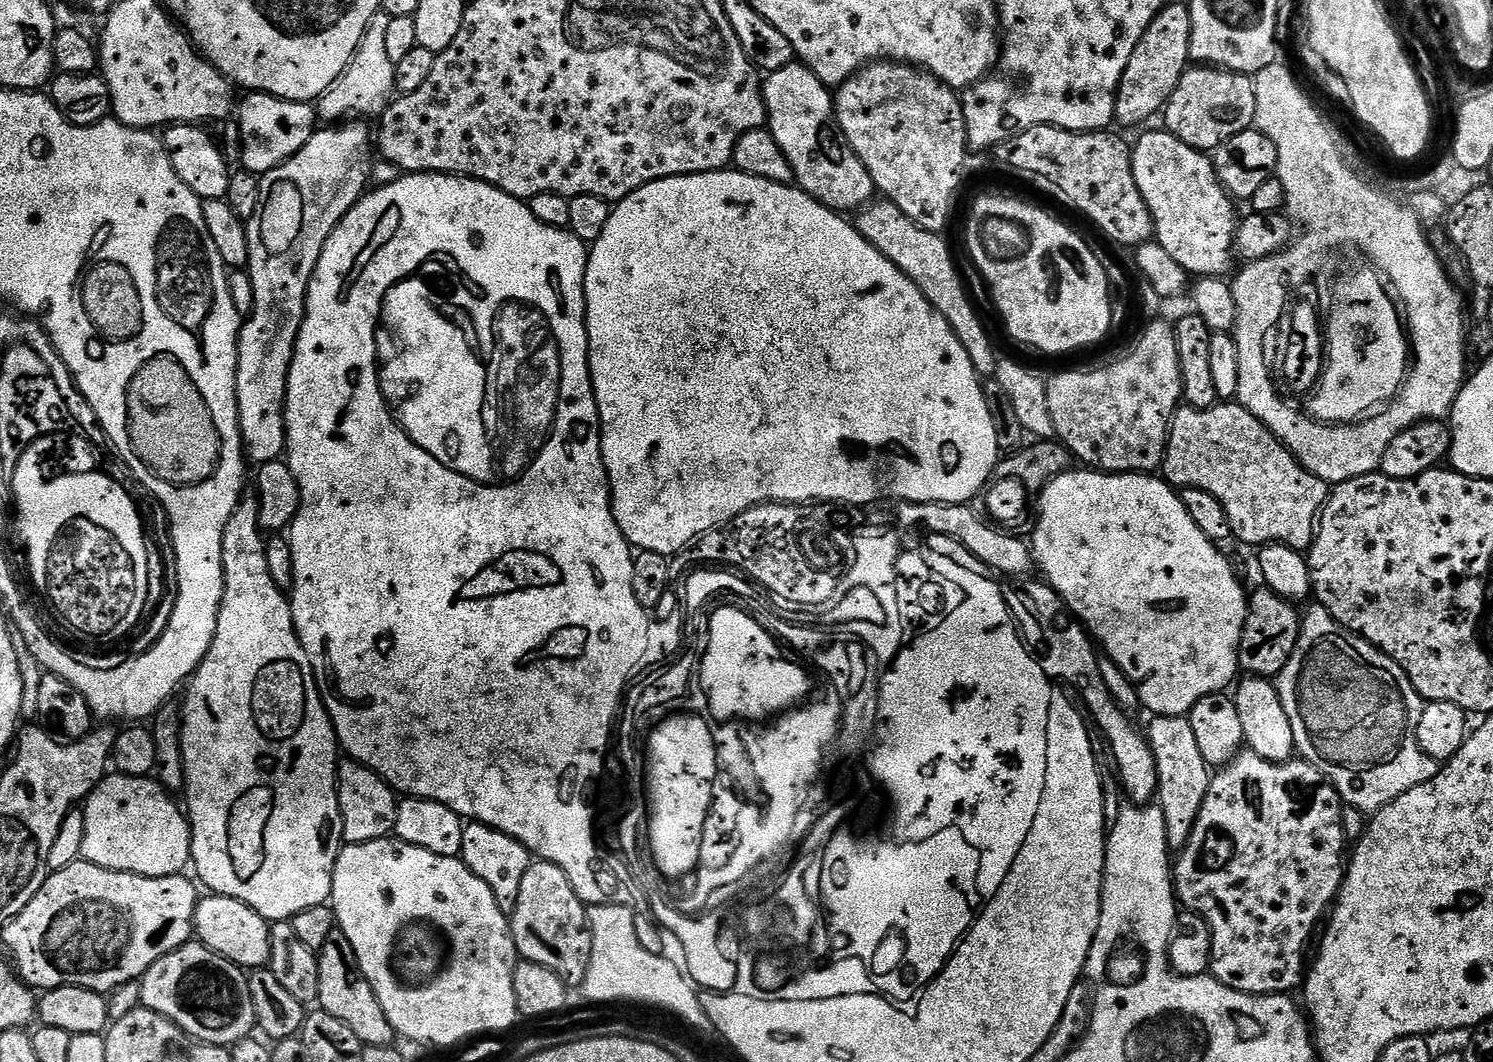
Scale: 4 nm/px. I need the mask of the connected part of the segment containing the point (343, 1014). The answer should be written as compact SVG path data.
M339 930L332 932L330 938L326 938L326 946L322 946L318 955L320 958L318 1004L323 1012L334 1014L334 1018L346 1022L346 1026L350 1026L350 1030L358 1034L358 1038L365 1046L392 1044L397 1039L396 1031L394 1026L390 1026L366 974L362 974L358 966L358 954L354 954L354 946L350 946L350 938L346 938L346 934Z

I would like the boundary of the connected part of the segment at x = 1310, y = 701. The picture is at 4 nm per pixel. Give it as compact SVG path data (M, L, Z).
M1312 606L1308 613L1306 611L1303 613L1300 637L1294 646L1294 654L1290 654L1290 662L1286 662L1286 666L1280 672L1278 691L1282 710L1286 710L1286 718L1290 718L1290 730L1294 730L1296 752L1320 771L1325 780L1329 780L1334 785L1336 793L1340 795L1341 801L1349 809L1357 808L1360 812L1375 814L1390 802L1394 802L1394 798L1406 794L1406 790L1414 790L1414 786L1422 786L1422 782L1430 782L1430 778L1434 778L1434 774L1438 774L1441 770L1441 761L1431 760L1416 741L1418 718L1426 702L1416 693L1408 675L1400 669L1398 662L1394 662L1379 648L1375 648L1369 640L1364 640L1360 636L1355 636L1353 632L1346 631L1325 608Z

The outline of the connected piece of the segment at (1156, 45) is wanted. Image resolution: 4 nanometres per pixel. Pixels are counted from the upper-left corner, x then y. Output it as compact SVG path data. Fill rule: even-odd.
M1170 2L1156 15L1154 22L1146 26L1146 34L1142 34L1138 46L1134 46L1134 54L1130 54L1130 62L1126 62L1126 70L1116 91L1114 120L1117 125L1136 128L1163 113L1170 94L1174 94L1174 86L1178 86L1182 74L1190 67L1191 37L1192 19L1184 2Z

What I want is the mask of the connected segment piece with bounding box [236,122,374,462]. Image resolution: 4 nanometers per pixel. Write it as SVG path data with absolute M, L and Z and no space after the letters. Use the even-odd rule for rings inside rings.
M340 122L335 126L321 127L312 133L310 142L306 142L306 146L298 150L298 154L260 176L260 205L251 220L247 221L250 258L246 271L254 286L254 306L240 326L236 367L240 436L244 440L244 451L249 461L278 460L285 455L284 405L288 399L288 371L304 321L308 283L312 280L318 258L330 234L342 217L365 195L370 184L374 140L373 137L372 140L368 137L368 128L364 124L367 123Z

